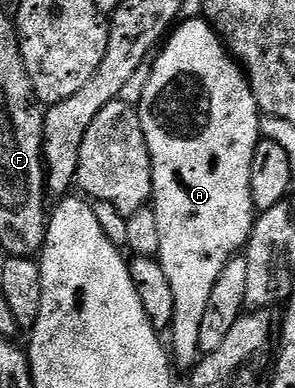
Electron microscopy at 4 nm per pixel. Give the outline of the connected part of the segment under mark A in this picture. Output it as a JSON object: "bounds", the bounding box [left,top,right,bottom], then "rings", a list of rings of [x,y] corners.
{"bounds":[138,19,262,370],"rings":[[[185,19],[175,25],[174,31],[167,37],[166,43],[159,49],[155,59],[151,61],[150,82],[146,82],[146,90],[142,90],[142,98],[138,105],[142,134],[146,134],[146,146],[150,150],[150,158],[152,159],[151,203],[154,205],[154,211],[158,218],[158,231],[162,234],[162,246],[158,259],[162,270],[166,270],[166,279],[169,280],[170,290],[174,293],[174,318],[170,329],[170,335],[172,335],[170,352],[174,357],[175,367],[177,369],[185,368],[185,370],[195,368],[202,355],[198,342],[198,330],[202,330],[202,314],[206,314],[206,302],[210,302],[210,290],[214,290],[214,282],[218,282],[222,270],[232,261],[233,256],[237,255],[248,243],[252,233],[252,223],[256,221],[258,215],[250,192],[250,174],[254,166],[254,150],[262,138],[262,113],[254,98],[252,88],[248,85],[248,77],[244,69],[228,51],[215,27],[207,19],[199,19],[188,21]]]}

